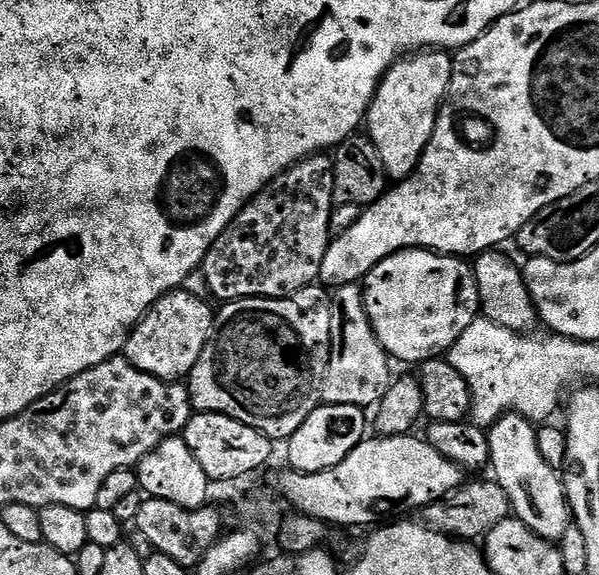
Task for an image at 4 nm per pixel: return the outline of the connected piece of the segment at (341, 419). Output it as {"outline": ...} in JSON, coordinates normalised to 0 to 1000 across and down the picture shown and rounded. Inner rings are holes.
{"outline":[[[539,701],[516,725],[509,725],[509,739],[496,746],[486,762],[477,765],[479,798],[487,814],[508,823],[529,823],[531,819],[548,819],[556,816],[596,774],[604,763],[614,762],[616,757],[616,722],[608,710],[596,704],[569,704],[568,701]],[[614,743],[614,750],[613,750]]]}

